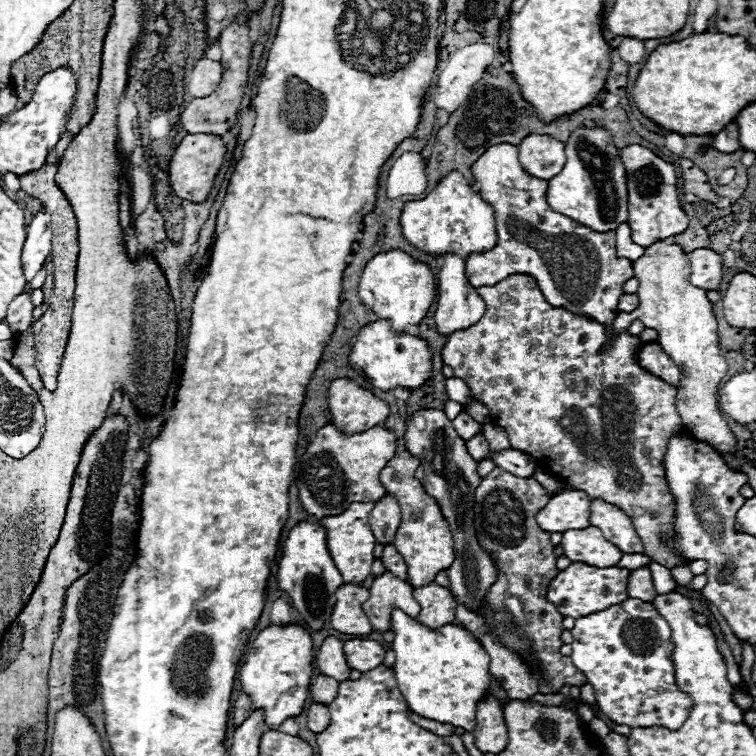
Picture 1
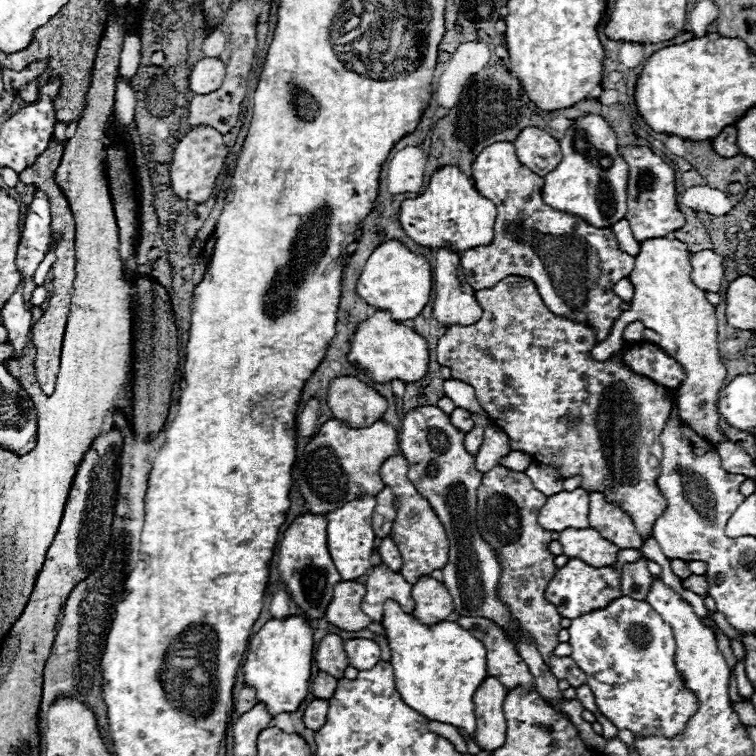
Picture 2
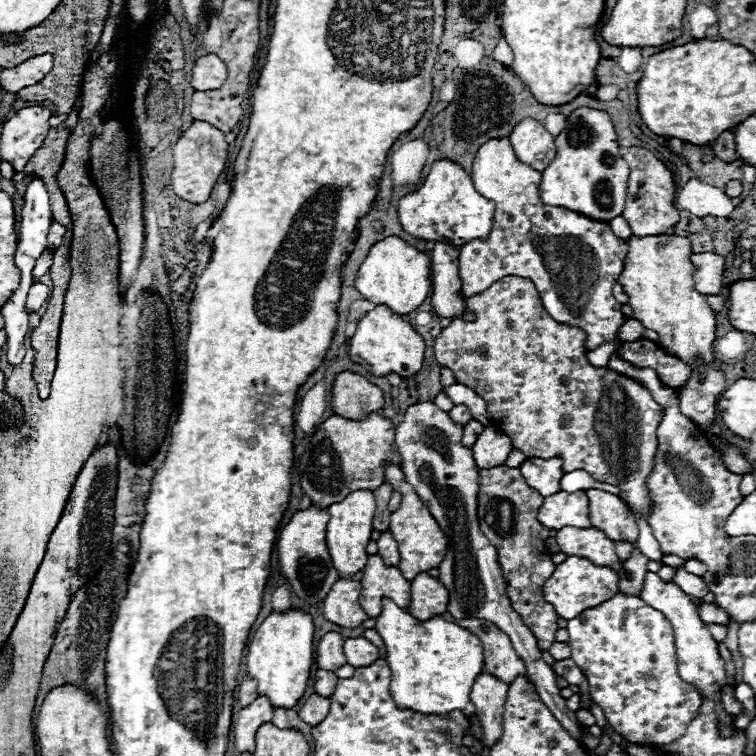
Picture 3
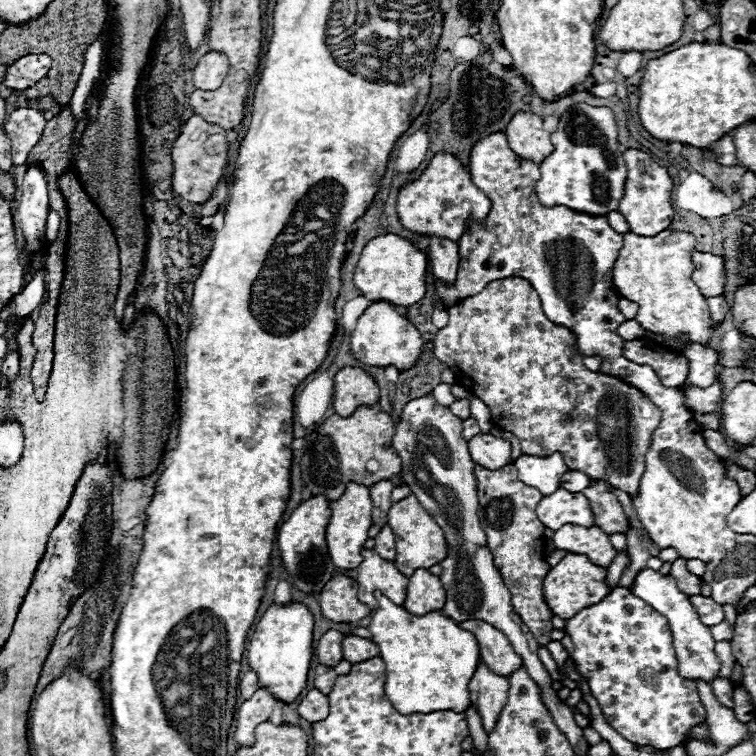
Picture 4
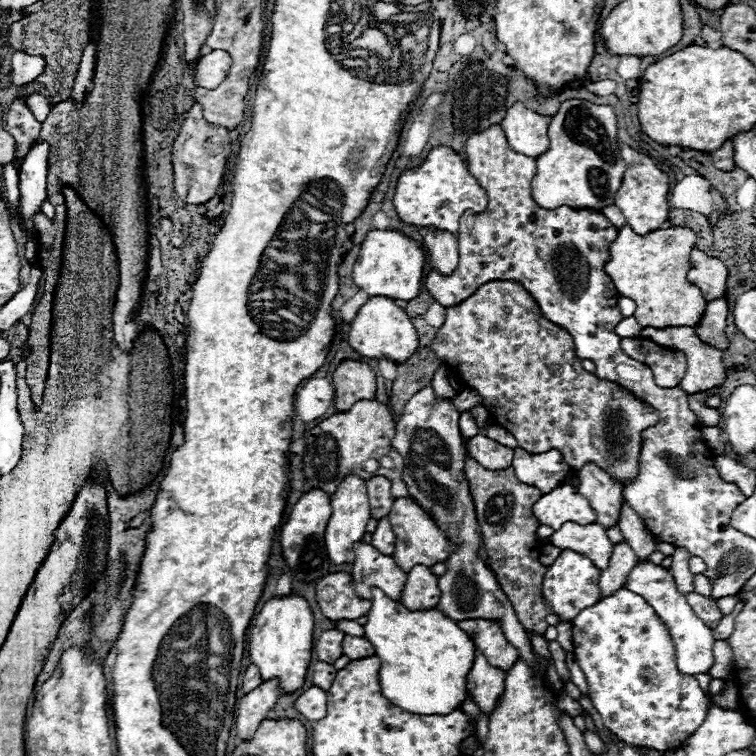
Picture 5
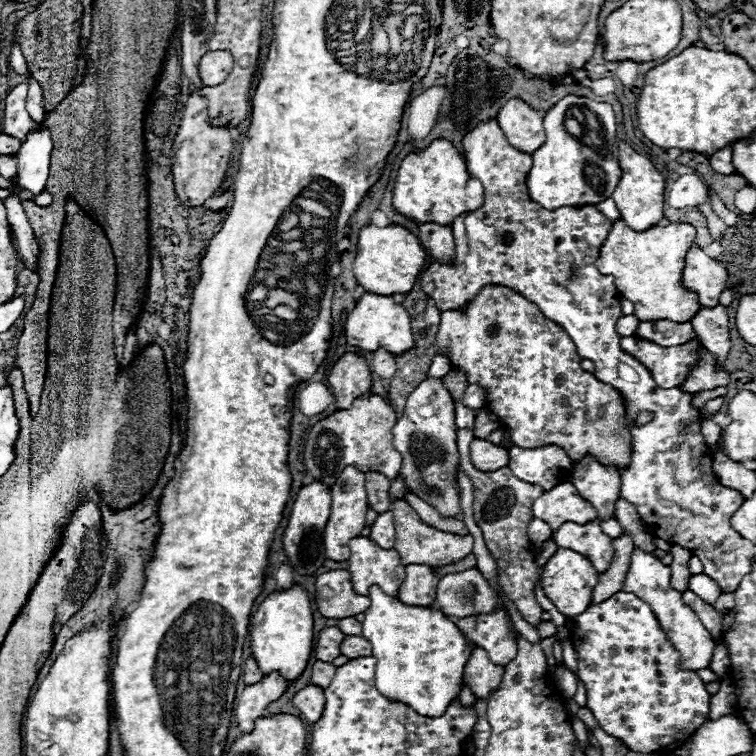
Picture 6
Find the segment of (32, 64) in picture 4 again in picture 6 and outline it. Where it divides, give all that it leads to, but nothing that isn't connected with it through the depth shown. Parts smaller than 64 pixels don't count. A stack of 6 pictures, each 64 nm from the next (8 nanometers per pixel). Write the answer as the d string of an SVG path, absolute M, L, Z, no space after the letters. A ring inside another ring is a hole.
M14 42L12 44L12 52L10 52L10 66L12 66L12 70L14 72L18 72L18 74L30 74L30 70L28 70L28 64L24 62L24 56L22 56L22 52L20 52L20 46L18 46L18 42Z

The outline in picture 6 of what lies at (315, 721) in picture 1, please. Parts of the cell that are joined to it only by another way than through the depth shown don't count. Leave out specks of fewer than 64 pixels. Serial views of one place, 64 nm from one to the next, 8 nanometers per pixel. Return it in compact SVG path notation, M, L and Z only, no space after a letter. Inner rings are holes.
M306 686L294 694L294 706L302 712L308 722L316 722L324 710L324 690L320 686Z

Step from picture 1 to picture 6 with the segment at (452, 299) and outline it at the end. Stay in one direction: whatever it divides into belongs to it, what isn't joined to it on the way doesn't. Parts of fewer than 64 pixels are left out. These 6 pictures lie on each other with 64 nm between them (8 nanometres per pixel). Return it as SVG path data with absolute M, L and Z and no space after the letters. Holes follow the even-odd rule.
M424 222L418 224L418 230L420 230L418 238L432 258L440 258L444 262L450 262L454 258L454 236L450 226Z

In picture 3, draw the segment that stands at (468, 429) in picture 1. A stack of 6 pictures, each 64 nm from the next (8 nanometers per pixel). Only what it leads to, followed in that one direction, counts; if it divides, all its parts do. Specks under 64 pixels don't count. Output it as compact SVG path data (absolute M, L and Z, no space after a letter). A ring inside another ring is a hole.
M458 404L458 406L454 406L452 410L450 410L450 416L452 416L452 420L456 420L458 424L468 424L468 420L472 420L472 416L470 416L470 410L464 406L464 404Z

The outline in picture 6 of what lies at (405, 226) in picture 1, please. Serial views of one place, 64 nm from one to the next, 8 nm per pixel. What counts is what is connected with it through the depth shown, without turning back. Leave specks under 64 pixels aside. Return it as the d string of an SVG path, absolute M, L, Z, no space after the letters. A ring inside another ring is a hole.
M444 138L432 140L426 148L410 152L400 162L400 168L396 174L396 184L394 184L394 208L404 216L410 216L418 222L438 222L438 224L452 226L452 220L456 216L460 216L466 210L480 208L482 202L484 202L484 188L482 188L480 180L468 172L466 160L462 158L458 148L454 148L454 144L450 140L444 140Z

